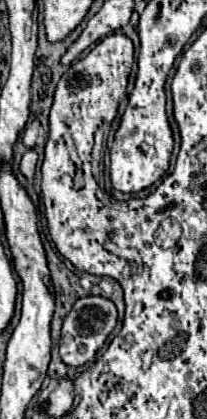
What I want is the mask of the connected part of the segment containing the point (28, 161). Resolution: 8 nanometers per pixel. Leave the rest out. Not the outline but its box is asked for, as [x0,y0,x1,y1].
[19,150,37,182]

